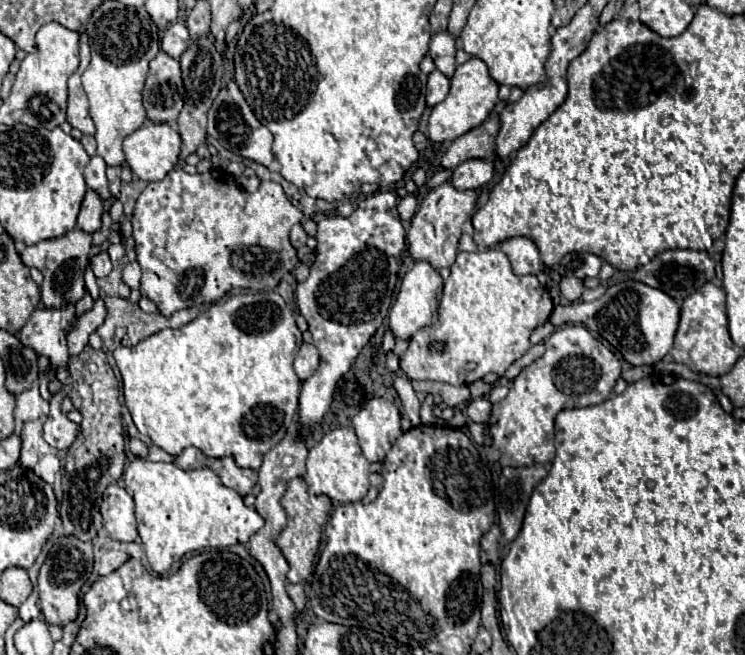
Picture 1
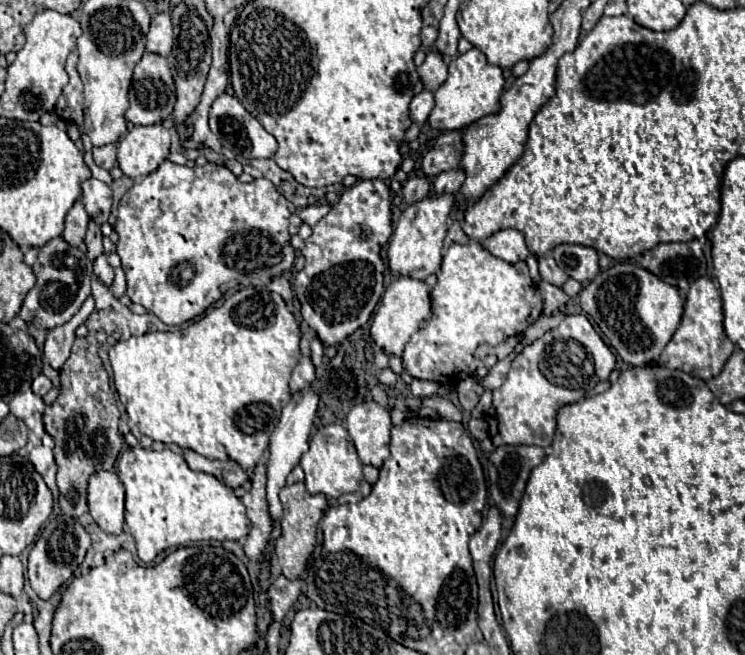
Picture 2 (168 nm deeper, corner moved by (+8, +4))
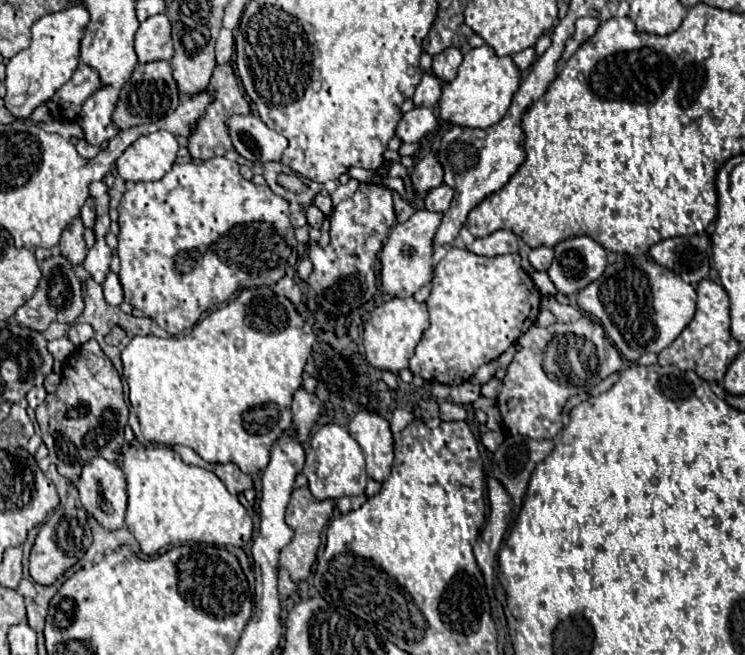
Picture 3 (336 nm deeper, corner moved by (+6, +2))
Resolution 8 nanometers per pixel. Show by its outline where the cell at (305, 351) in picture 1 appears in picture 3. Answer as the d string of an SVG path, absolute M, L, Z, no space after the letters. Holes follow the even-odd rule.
M303 386L293 394L293 428L297 432L297 438L305 442L311 426L315 424L319 416L319 398L315 392L307 392Z

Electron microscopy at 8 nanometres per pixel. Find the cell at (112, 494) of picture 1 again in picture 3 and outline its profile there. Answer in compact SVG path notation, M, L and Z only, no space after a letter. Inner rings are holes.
M93 458L91 462L87 462L83 466L79 484L79 498L83 508L107 530L119 530L125 522L125 508L127 508L127 490L125 490L125 474L123 470L113 464L107 462L105 458Z

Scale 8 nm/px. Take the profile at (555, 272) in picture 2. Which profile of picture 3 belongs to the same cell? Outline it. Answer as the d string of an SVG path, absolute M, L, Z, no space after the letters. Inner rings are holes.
M539 246L539 248L531 250L529 260L531 260L531 264L533 264L535 270L539 270L539 272L547 272L547 270L549 270L549 264L553 262L553 248Z

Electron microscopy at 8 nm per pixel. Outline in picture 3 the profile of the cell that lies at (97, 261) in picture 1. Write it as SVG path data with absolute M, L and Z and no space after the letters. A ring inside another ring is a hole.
M87 198L87 202L83 204L81 220L83 220L85 228L93 228L93 224L95 224L95 204L93 204L93 198Z

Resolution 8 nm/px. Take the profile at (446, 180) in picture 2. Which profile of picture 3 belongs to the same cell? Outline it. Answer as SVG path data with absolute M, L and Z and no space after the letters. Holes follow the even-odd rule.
M441 184L433 190L429 190L429 194L425 198L425 208L435 210L435 212L445 212L445 210L449 210L451 198L453 198L453 188L449 188L447 184Z

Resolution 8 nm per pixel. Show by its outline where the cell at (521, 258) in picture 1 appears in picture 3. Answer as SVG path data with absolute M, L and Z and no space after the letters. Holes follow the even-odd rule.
M497 230L487 238L477 238L471 246L471 252L481 256L503 256L519 254L519 238L511 230Z

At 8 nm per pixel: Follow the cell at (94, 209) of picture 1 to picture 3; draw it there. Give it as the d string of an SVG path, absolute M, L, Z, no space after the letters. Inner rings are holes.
M77 216L71 226L65 228L65 232L61 234L61 242L59 242L59 250L63 256L67 256L73 264L81 264L85 260L87 248L85 248L85 240L83 240L83 232L85 226L81 222L81 218Z

